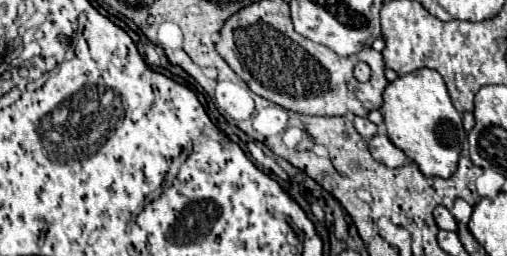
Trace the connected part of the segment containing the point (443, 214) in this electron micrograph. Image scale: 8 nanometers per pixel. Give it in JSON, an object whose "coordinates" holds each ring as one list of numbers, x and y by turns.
{"coordinates":[[437,206,435,208,435,212,433,212,433,216,435,216,435,222,437,222,437,226,441,228,441,230,457,230,457,220,453,218,453,214,449,212,449,208,445,208,445,206]]}

